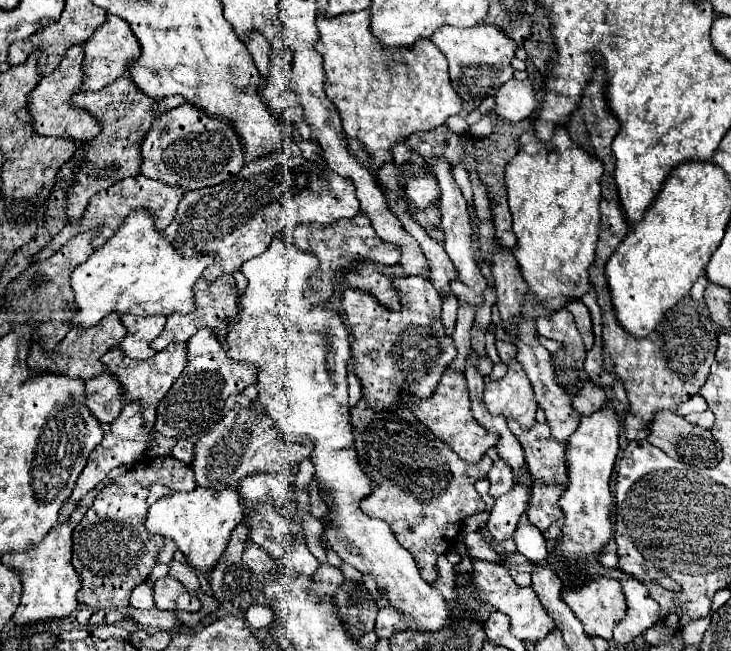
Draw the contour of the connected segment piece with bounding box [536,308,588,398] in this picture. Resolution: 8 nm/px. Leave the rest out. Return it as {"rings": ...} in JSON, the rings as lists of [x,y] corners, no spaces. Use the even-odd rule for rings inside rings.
{"rings":[[[562,308],[558,314],[540,318],[536,322],[538,332],[550,340],[556,340],[562,344],[558,352],[552,354],[552,366],[556,372],[556,384],[562,386],[562,390],[574,398],[576,392],[580,390],[578,380],[586,382],[586,370],[584,370],[584,360],[586,360],[586,350],[582,344],[582,336],[576,330],[574,318],[566,308]],[[562,312],[562,314],[560,314]],[[578,370],[578,372],[574,372]]]}

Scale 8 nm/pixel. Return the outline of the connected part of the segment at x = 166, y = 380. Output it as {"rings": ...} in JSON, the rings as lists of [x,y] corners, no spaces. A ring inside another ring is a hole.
{"rings":[[[170,344],[168,348],[156,352],[148,360],[130,360],[128,356],[122,356],[122,352],[118,352],[118,348],[112,348],[100,360],[108,368],[108,372],[122,384],[124,400],[126,402],[140,402],[144,428],[150,430],[154,426],[156,406],[158,406],[160,398],[164,398],[164,394],[170,390],[170,386],[174,384],[174,380],[180,376],[182,368],[186,366],[186,344]]]}

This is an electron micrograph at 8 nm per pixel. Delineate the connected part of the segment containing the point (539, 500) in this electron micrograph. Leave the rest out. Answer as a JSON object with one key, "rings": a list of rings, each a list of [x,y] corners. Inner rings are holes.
{"rings":[[[536,480],[532,484],[532,500],[530,506],[526,510],[528,520],[538,528],[546,528],[550,526],[554,520],[562,518],[562,508],[558,506],[558,498],[562,496],[564,488],[558,488],[554,484],[542,484],[540,480]]]}

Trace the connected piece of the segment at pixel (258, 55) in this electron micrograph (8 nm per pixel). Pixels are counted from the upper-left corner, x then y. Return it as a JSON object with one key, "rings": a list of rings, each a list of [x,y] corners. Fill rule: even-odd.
{"rings":[[[250,30],[248,40],[246,40],[246,48],[252,54],[254,64],[260,70],[262,78],[266,78],[266,74],[270,70],[270,42],[266,42],[266,38],[260,32]]]}

